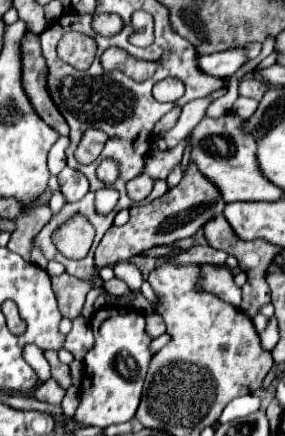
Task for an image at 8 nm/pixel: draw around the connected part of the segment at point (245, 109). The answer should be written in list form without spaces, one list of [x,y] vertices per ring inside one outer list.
[[[238,98],[234,102],[234,113],[238,114],[241,118],[248,119],[258,108],[258,102],[252,98]]]

